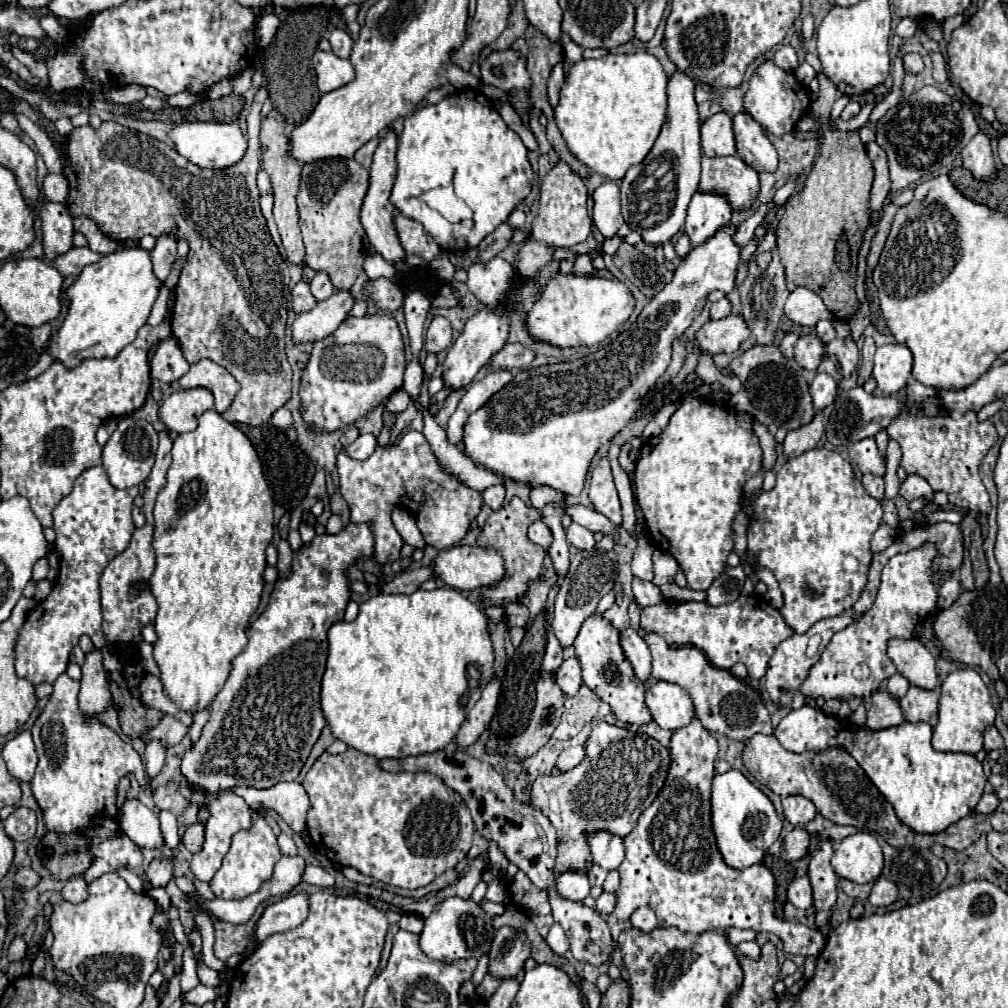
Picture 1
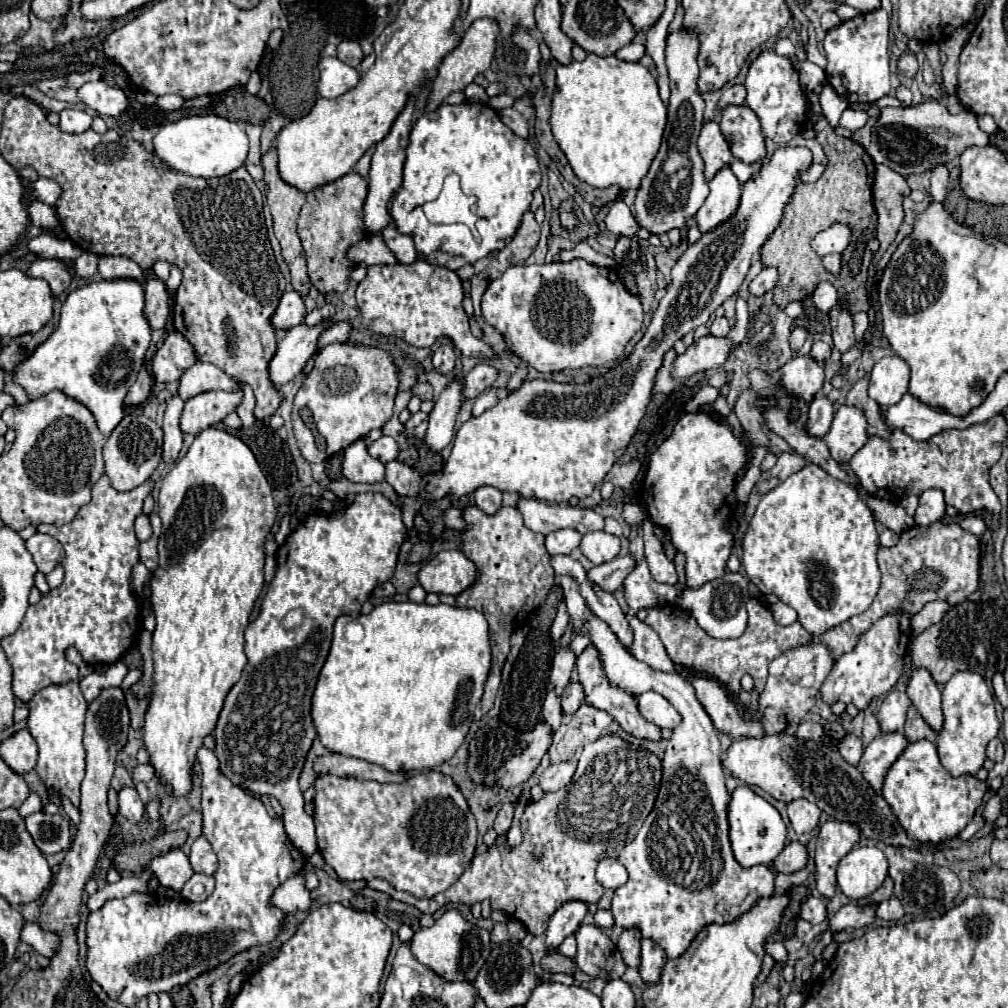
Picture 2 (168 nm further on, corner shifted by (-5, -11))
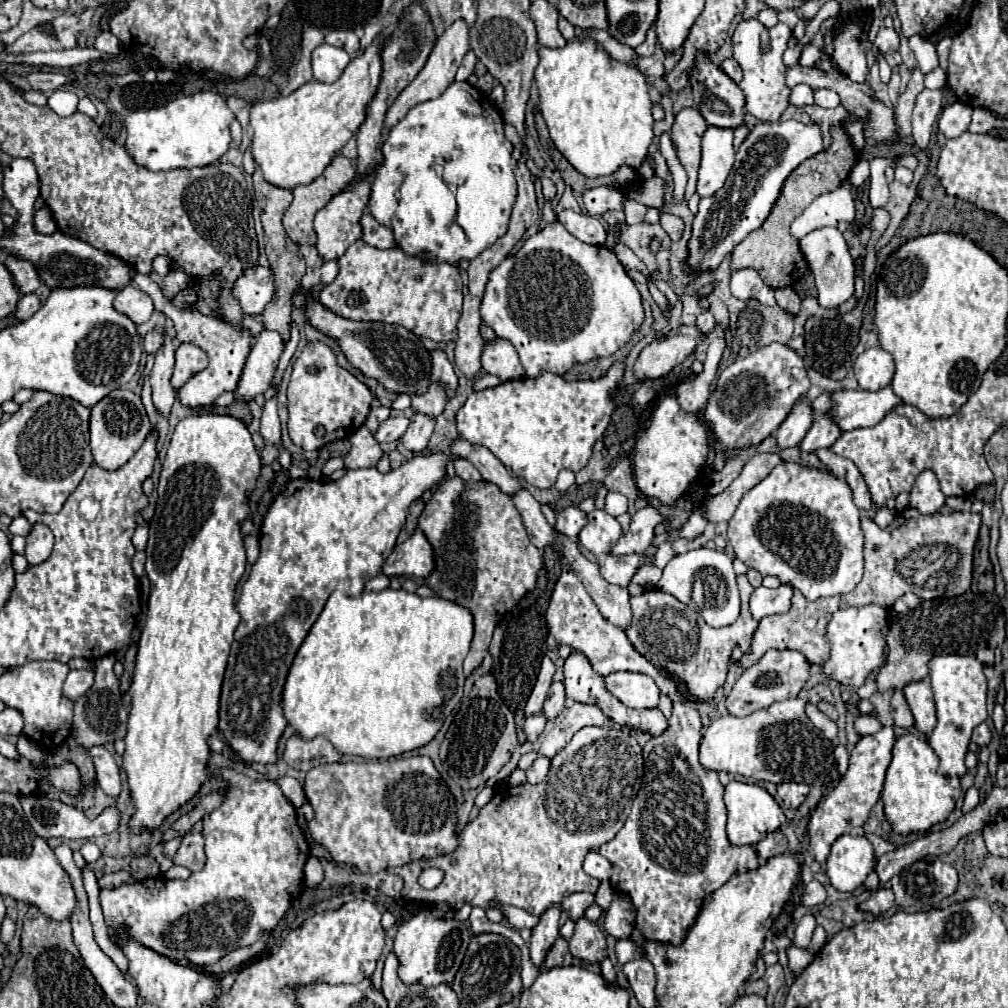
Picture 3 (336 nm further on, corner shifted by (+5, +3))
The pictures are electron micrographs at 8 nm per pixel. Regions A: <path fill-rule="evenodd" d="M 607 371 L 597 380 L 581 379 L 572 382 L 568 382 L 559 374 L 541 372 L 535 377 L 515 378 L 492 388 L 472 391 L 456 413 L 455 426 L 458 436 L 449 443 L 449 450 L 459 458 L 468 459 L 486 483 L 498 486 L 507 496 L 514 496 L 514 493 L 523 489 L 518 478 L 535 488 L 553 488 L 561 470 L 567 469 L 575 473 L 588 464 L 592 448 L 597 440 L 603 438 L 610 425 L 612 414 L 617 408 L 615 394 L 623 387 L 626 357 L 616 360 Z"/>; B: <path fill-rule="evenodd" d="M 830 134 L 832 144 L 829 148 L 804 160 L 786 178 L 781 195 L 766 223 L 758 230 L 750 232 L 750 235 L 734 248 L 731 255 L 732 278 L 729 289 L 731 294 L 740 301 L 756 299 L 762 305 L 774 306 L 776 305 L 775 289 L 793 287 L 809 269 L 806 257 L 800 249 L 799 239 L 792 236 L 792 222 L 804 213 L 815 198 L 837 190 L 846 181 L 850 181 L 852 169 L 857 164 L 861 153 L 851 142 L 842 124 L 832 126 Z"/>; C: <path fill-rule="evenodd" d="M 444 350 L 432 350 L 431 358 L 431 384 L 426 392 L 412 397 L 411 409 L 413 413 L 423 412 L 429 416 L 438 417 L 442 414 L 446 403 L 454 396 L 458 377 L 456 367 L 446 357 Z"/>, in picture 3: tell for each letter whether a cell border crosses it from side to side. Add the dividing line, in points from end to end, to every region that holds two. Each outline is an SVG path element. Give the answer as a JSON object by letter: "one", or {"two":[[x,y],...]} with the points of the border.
{"A":{"two":[[457,439],[466,439],[472,444],[487,448],[517,478]]},"B":{"two":[[732,271],[741,267],[753,267],[759,277],[774,289]]},"C":{"two":[[431,381],[441,381],[445,385],[448,399]]}}

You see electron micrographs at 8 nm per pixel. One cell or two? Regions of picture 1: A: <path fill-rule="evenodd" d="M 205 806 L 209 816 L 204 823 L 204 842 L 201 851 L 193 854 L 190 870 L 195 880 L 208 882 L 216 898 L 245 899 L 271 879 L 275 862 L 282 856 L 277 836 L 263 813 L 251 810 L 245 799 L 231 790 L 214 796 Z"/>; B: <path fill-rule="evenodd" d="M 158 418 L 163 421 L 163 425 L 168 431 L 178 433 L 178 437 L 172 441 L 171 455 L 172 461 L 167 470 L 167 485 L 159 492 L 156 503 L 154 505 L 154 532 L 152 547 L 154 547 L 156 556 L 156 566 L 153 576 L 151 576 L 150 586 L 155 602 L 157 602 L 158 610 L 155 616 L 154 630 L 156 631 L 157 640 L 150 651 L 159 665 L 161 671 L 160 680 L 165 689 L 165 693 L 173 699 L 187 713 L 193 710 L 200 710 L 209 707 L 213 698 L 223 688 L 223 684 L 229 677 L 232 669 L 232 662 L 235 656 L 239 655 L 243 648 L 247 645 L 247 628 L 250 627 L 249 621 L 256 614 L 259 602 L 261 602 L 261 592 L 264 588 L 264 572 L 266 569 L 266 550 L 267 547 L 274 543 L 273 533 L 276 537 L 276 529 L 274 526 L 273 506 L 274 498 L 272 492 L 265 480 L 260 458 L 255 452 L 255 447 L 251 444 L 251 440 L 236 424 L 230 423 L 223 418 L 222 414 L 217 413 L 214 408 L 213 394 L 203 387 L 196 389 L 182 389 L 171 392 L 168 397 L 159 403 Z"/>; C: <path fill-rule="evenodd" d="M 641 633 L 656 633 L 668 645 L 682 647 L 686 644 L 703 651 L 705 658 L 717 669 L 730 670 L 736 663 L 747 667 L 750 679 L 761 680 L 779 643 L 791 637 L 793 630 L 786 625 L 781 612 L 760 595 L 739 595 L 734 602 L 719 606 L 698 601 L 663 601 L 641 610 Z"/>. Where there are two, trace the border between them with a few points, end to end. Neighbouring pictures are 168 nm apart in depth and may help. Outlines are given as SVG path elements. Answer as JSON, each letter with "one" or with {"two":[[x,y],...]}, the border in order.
{"A":{"two":[[252,810],[250,827],[239,830],[231,838],[229,848],[210,882]]},"B":{"two":[[213,408],[209,408],[198,418],[195,428],[179,434]]},"C":"one"}

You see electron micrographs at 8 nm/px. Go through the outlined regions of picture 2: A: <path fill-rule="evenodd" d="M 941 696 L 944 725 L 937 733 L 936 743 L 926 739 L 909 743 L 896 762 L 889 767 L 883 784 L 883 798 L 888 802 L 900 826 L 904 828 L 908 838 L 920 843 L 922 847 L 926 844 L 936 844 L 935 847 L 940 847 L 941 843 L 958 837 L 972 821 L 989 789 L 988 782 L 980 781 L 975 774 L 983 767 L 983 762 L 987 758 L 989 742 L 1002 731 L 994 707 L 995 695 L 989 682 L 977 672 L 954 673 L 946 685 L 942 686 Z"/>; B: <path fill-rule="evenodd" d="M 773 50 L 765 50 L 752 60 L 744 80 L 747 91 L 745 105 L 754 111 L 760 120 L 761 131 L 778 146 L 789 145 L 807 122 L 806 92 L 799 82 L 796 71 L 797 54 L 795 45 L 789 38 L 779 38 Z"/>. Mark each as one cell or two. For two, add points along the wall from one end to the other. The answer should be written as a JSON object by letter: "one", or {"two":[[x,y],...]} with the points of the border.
{"A":{"two":[[935,743],[939,761],[953,775],[970,774],[974,776]]},"B":{"two":[[773,50],[782,55],[787,55],[795,63]]}}

